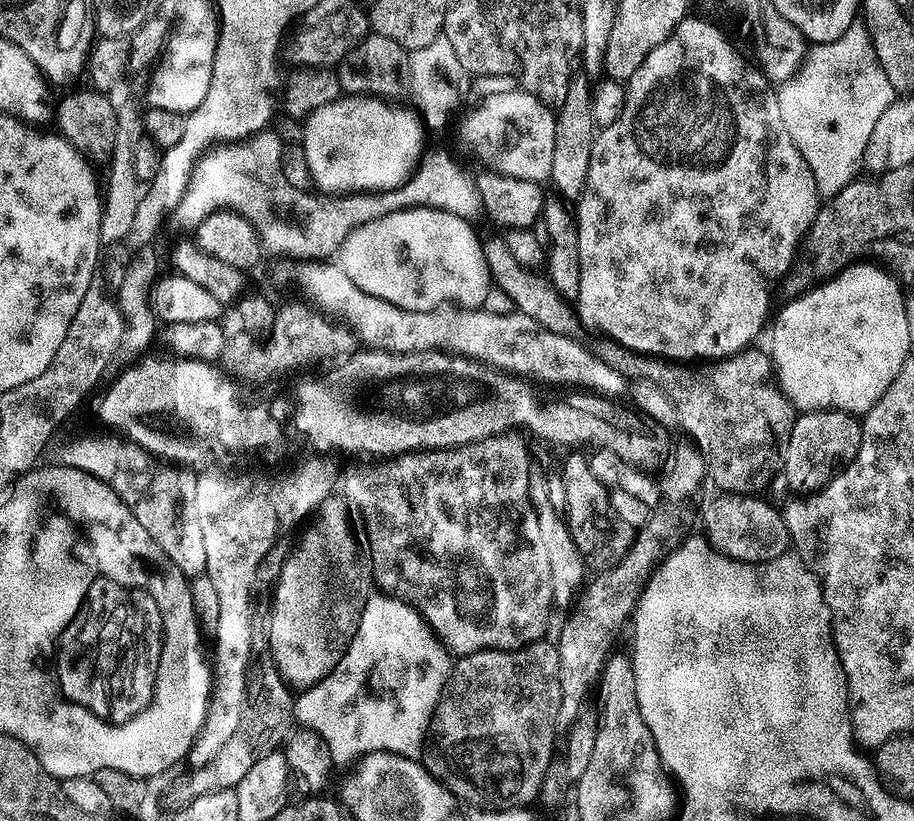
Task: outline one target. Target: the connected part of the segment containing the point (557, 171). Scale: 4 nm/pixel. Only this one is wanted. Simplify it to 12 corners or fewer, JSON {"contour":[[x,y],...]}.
{"contour":[[573,76],[556,112],[553,184],[568,202],[586,186],[598,131],[589,77]]}

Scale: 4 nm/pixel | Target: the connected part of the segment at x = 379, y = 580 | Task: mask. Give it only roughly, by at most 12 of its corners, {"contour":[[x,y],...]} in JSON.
{"contour":[[528,448],[356,472],[375,587],[456,658],[545,639]]}

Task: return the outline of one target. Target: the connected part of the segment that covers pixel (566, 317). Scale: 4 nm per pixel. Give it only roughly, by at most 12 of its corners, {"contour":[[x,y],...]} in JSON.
{"contour":[[503,235],[482,244],[495,291],[540,328],[575,337],[575,307],[518,263]]}

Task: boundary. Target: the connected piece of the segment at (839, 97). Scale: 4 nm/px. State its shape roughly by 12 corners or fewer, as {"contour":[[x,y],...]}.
{"contour":[[863,23],[779,88],[821,197],[861,175],[894,99]]}

